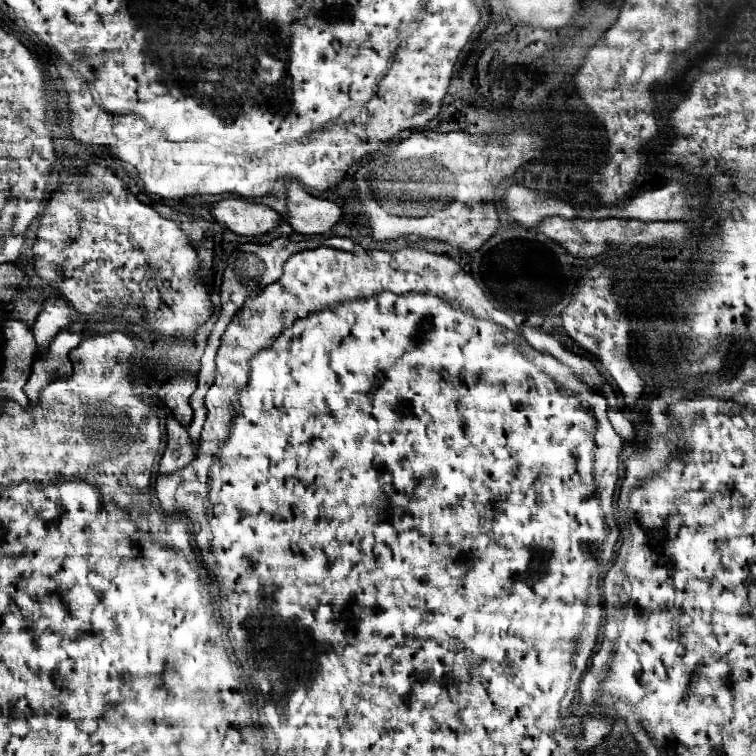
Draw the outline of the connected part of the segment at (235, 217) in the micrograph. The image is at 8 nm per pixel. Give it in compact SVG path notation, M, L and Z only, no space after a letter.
M226 198L216 202L210 208L210 216L214 222L222 224L230 232L250 238L260 238L262 234L274 230L280 222L278 212L264 204L248 202L244 198Z

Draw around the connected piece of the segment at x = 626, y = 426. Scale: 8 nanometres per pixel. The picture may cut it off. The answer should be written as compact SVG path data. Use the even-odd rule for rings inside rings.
M608 408L608 420L614 426L614 430L624 438L624 440L632 440L634 438L634 428L632 424L622 416L622 412L618 408Z

